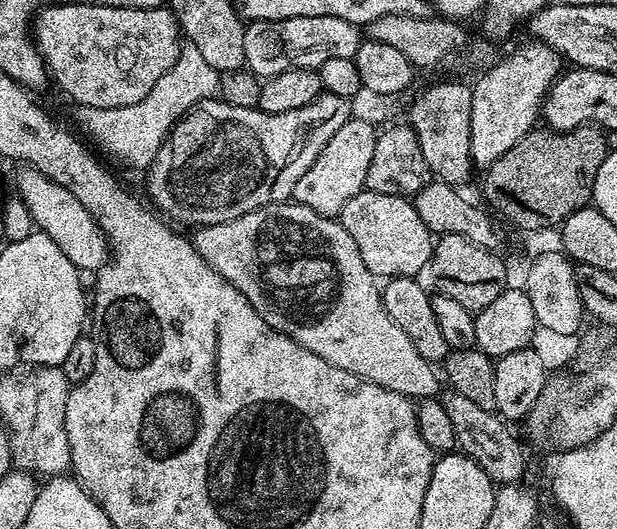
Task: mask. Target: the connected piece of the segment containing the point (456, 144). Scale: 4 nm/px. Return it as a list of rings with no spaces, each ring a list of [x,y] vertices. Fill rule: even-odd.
[[[439,81],[423,89],[411,105],[411,130],[417,135],[421,155],[438,180],[447,185],[462,186],[462,181],[473,170],[471,148],[469,147],[469,119],[473,111],[471,85],[459,81]]]

